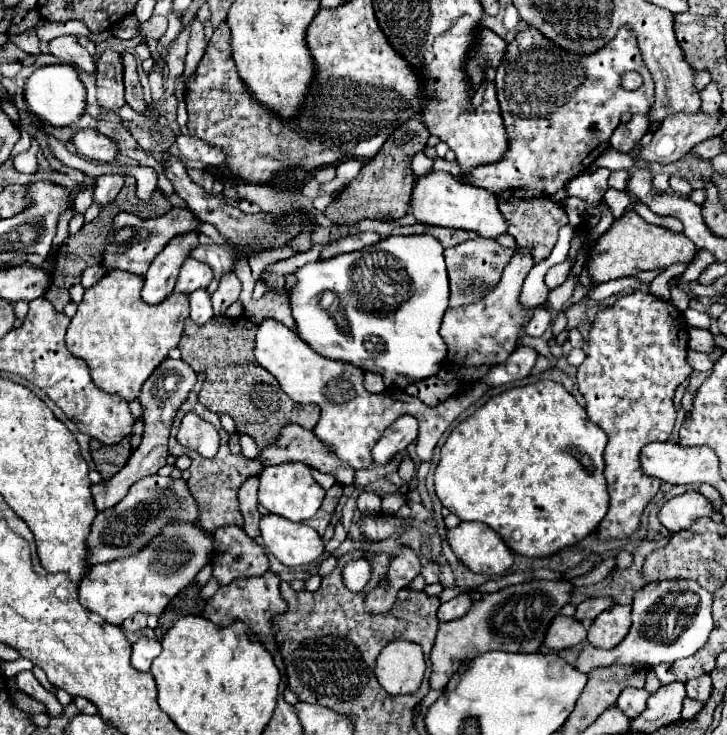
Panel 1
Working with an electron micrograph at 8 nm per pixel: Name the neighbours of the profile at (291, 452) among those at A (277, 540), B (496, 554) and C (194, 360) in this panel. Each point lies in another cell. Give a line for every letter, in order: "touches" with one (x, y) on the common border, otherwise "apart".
A: apart
B: apart
C: touches (282, 429)

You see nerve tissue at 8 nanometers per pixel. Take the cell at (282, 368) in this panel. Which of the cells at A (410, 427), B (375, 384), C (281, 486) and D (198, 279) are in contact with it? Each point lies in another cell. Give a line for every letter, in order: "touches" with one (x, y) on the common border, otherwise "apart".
A: touches (390, 425)
B: touches (367, 388)
C: apart
D: apart

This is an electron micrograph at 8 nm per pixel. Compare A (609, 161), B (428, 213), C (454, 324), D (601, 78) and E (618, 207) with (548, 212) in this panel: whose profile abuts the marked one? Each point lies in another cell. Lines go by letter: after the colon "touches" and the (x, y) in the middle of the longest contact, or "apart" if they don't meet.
A: apart
B: touches (502, 215)
C: touches (530, 253)
D: touches (523, 198)
E: apart

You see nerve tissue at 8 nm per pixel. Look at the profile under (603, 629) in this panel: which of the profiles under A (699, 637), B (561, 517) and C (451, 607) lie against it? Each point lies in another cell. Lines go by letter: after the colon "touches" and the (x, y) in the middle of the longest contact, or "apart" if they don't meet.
A: touches (622, 639)
B: apart
C: apart

